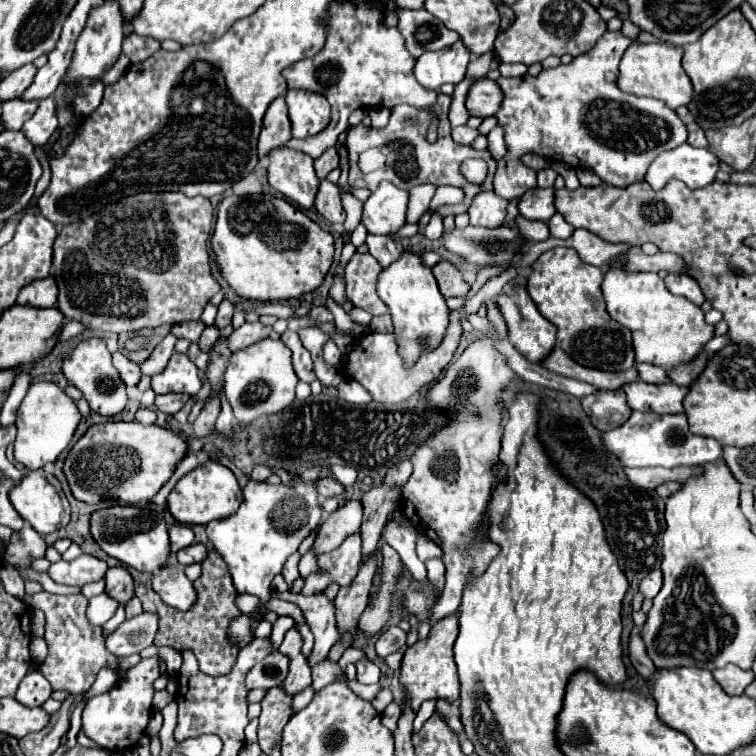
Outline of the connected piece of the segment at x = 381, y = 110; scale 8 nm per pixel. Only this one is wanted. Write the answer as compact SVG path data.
M378 107L378 109L370 109L368 111L370 119L372 119L372 127L380 129L386 125L386 121L390 119L390 109L388 107Z

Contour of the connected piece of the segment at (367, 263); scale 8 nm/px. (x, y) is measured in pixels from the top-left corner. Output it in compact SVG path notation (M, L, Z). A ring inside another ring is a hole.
M354 253L346 265L346 295L354 307L366 309L372 315L382 315L388 307L376 295L376 279L382 267L370 253Z

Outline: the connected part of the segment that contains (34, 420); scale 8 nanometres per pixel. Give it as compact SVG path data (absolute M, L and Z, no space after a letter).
M48 381L32 383L16 417L16 427L18 427L18 435L14 441L16 461L22 463L28 471L42 469L44 465L54 463L60 457L60 453L70 445L80 419L82 415L76 403L58 385Z

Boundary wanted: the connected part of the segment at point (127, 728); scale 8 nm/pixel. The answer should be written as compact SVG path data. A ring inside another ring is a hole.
M160 655L140 659L140 663L126 669L124 677L120 677L110 691L88 699L86 709L82 713L82 729L86 731L86 735L92 735L92 741L98 741L102 749L130 751L144 735L152 711L152 695L154 695L152 683L160 677L160 661L162 661Z

